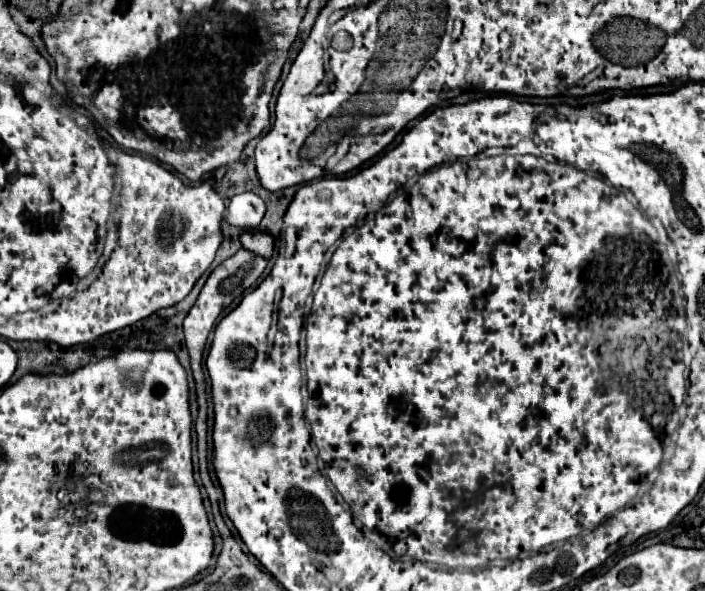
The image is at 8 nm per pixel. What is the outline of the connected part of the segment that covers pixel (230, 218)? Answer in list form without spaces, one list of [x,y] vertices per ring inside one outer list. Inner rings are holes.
[[[240,193],[232,197],[224,213],[224,221],[240,229],[256,229],[264,217],[264,211],[266,211],[266,205],[258,195]]]

